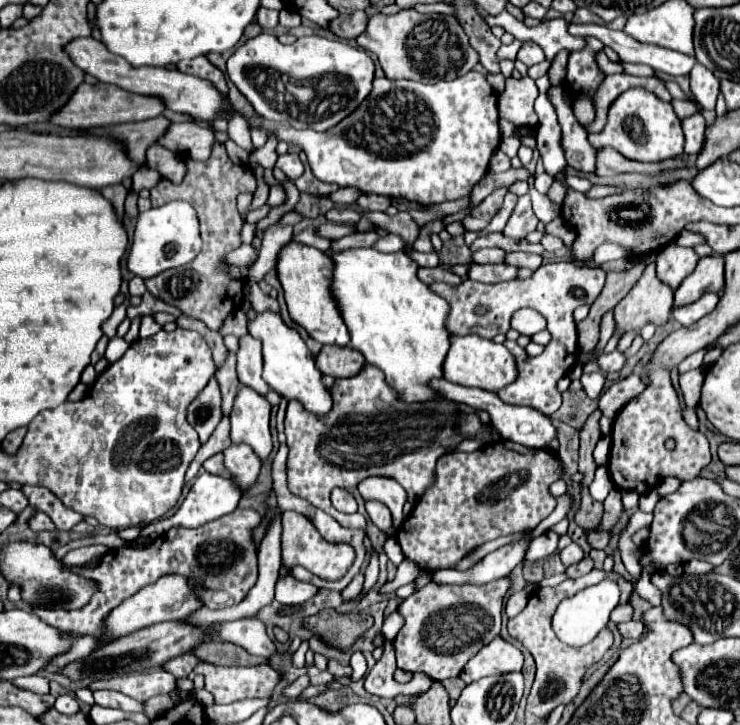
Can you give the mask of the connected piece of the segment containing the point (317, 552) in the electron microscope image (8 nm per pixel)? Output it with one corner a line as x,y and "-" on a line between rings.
291,510
283,512
283,554
281,554
281,562
285,566
289,566
289,568
303,566
323,580
339,580
349,570
353,558
355,558
355,552
351,550
351,546
347,546
347,544
331,546
327,540
319,538
319,532
311,524
311,520
307,520
303,514
291,512

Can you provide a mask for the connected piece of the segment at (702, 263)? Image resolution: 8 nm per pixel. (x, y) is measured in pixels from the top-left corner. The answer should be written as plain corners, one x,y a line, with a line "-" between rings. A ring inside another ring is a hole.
709,254
699,258
693,274
683,280
675,290
675,306
685,306
695,302
703,292
721,292
723,290
723,256

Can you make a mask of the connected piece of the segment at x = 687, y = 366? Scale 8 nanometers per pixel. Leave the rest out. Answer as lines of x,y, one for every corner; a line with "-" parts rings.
697,350
697,352
689,354
689,356
679,364
679,374
689,372
689,370
693,370
693,368
701,368
701,364
703,364
703,356
705,356
705,350

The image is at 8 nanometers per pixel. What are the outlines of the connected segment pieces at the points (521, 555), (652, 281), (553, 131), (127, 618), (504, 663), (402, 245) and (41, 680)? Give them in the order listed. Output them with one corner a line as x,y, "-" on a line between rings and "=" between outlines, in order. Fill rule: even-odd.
523,530
523,538
515,540
515,544
507,544
491,554
487,554
479,564
473,568
459,572
459,570
449,570
449,572
435,572
433,580
437,584
487,584
497,578
509,576
515,566
519,566
525,560
525,552
529,548
529,532
=
649,264
643,272
643,276
637,280
637,284
631,288
631,292
615,306
613,310
613,318
615,318
615,330
625,334
629,330
641,330
645,324
655,324
655,326
663,326
667,324
669,316
671,316
671,308
673,308
673,290
663,286
663,282
659,282
657,274
655,274
655,264
=
535,104
535,112
539,118
535,138
543,158
543,166
549,176
557,176
567,166
563,148
561,148
561,126
557,122
557,114
555,110
537,110
537,104
=
167,576
155,582
155,586
147,586
139,590
139,594
127,598
123,604
119,604
107,618
107,634
111,638
121,638
127,634
133,634
135,630
147,628
157,622
167,622
167,620
185,620
189,614
193,614
197,608
201,608
201,602
193,596
189,584
185,578
179,576
=
495,636
487,646
483,646
463,668
461,680
471,684
485,676
507,674
523,668
523,654
511,642
=
387,234
387,236
383,236
373,248
379,248
381,252
403,252
407,246
409,246
409,244
407,244
401,236
397,236
397,234
=
39,674
15,678
13,684
19,686
19,688
23,688
23,690
31,690
35,694
49,694
49,680
45,676
39,676

